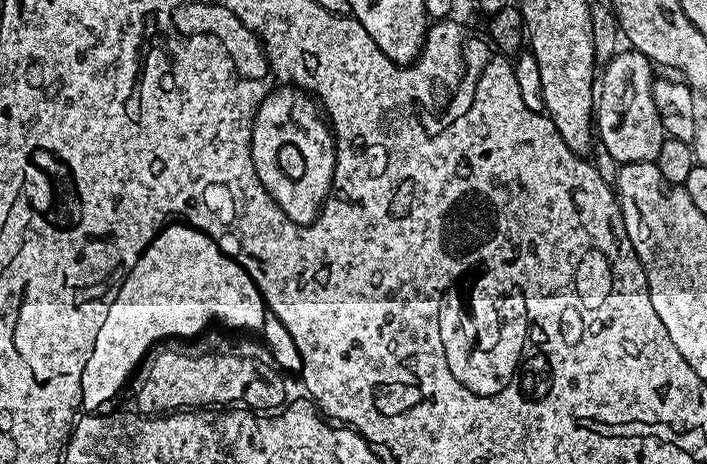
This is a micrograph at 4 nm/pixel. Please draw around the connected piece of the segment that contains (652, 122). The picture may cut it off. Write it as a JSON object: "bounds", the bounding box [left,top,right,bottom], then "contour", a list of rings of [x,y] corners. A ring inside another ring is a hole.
{"bounds":[594,50,666,165],"contour":[[[635,50],[620,52],[608,65],[603,65],[602,75],[598,80],[598,95],[594,100],[594,132],[598,142],[606,146],[619,165],[622,164],[650,164],[658,158],[658,150],[662,150],[662,142],[666,138],[664,127],[658,118],[658,110],[654,106],[652,81],[654,79],[654,65],[651,60]]]}

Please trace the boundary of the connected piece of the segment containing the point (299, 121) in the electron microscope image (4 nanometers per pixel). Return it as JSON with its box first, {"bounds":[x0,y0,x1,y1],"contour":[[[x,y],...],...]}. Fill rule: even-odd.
{"bounds":[250,86,342,224],"contour":[[[295,86],[277,87],[261,101],[259,111],[272,116],[274,131],[284,133],[279,140],[278,137],[272,136],[270,125],[257,123],[252,130],[250,162],[258,166],[284,164],[284,176],[292,183],[284,188],[284,197],[282,197],[284,211],[300,224],[312,222],[321,206],[326,205],[328,194],[334,186],[334,166],[341,160],[342,154],[338,129],[335,128],[332,119],[325,114],[317,97]],[[297,193],[303,193],[301,200],[305,205],[296,203]]]}

